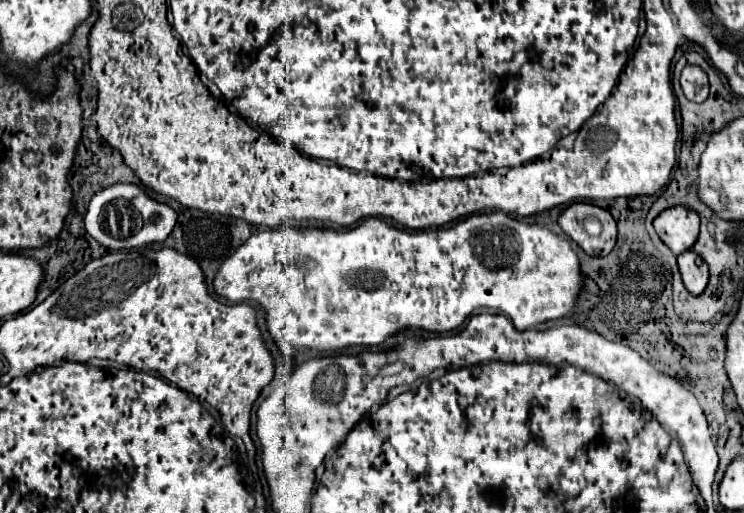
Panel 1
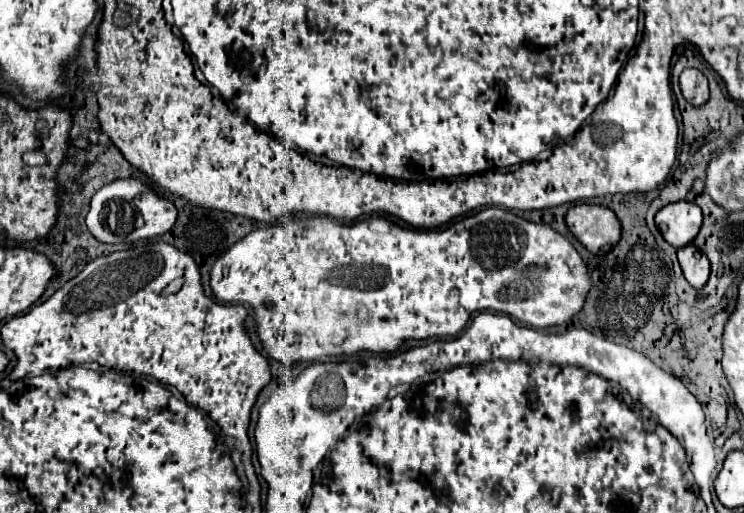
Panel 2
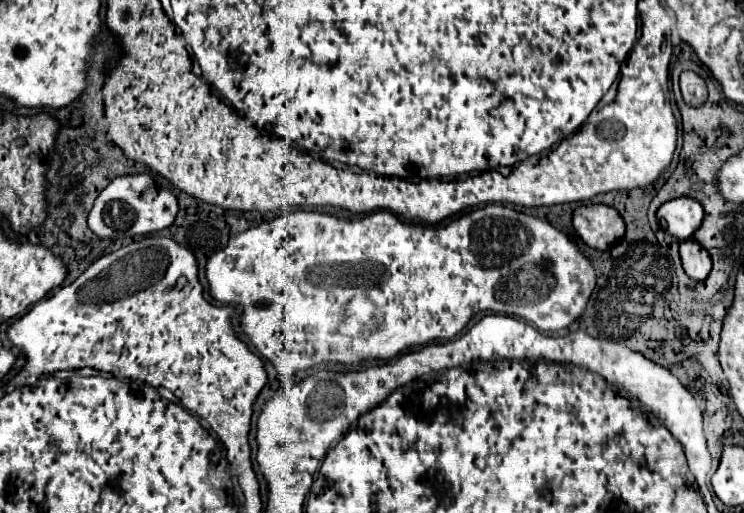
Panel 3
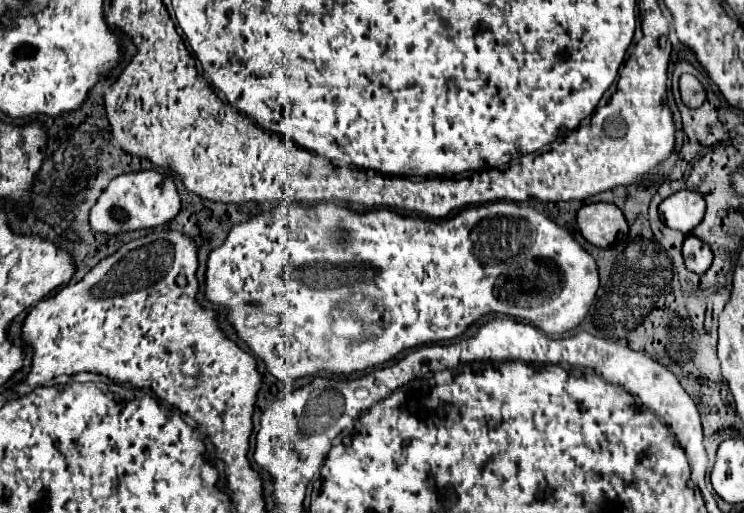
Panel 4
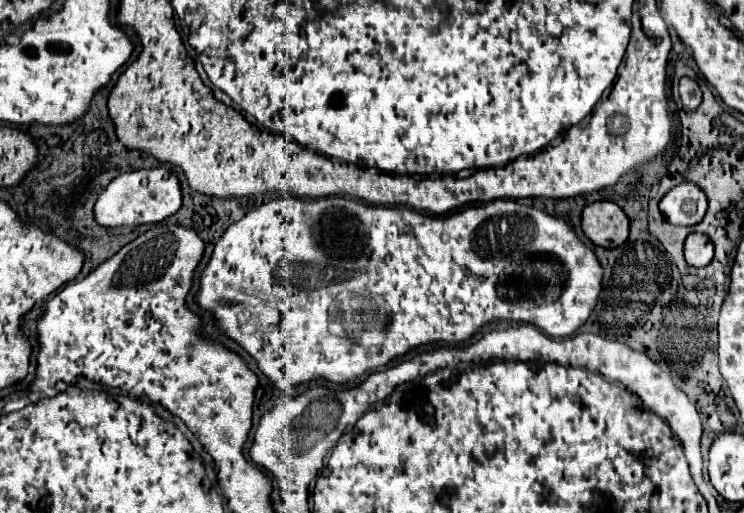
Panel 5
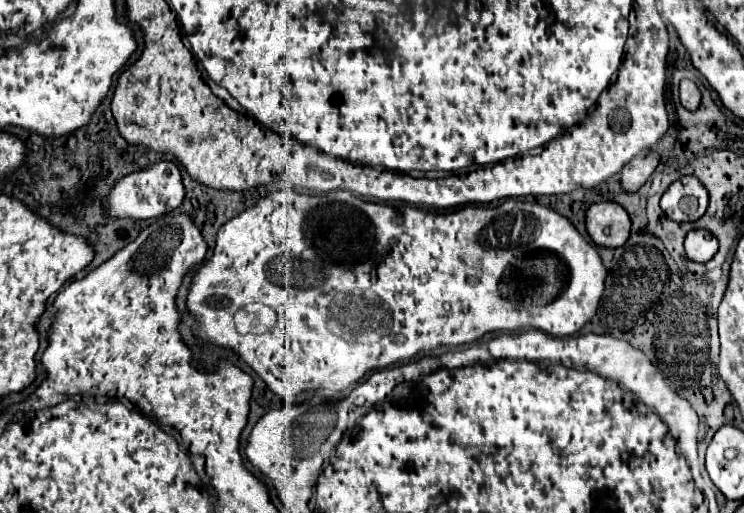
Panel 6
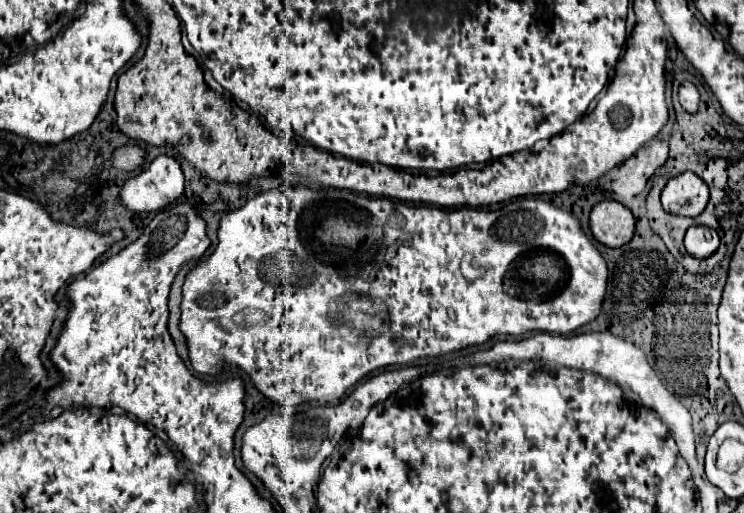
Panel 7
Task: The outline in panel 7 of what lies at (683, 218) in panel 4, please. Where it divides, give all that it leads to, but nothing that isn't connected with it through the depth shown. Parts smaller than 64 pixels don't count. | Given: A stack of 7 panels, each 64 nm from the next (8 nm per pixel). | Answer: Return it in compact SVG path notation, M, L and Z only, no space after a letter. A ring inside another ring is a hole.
M684 172L668 180L662 190L662 206L676 216L696 218L708 204L708 186L694 172Z

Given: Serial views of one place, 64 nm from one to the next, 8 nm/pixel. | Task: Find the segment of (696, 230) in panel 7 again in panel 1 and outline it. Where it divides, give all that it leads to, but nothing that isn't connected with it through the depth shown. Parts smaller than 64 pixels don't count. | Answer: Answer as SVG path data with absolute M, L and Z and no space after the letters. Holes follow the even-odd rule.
M688 250L688 252L678 256L678 268L680 268L682 282L684 282L686 290L692 296L700 296L706 290L706 284L708 284L706 262L694 250Z

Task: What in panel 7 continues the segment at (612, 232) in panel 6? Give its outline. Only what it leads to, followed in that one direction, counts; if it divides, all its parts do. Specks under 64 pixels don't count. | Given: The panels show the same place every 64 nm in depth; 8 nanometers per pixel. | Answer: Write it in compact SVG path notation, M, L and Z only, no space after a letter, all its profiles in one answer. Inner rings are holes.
M604 200L590 212L590 230L600 244L620 248L634 236L634 216L620 202Z

